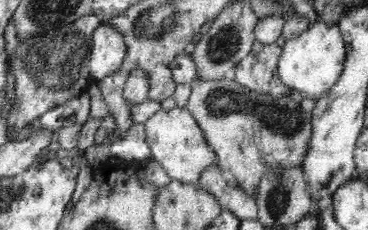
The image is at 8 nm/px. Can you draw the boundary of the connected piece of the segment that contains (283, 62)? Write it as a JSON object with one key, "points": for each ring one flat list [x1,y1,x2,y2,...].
{"points":[[316,22,298,37,286,40,282,49,278,62,280,79,291,91,298,91,304,98,322,99,336,85,345,68,346,39,335,23]]}

